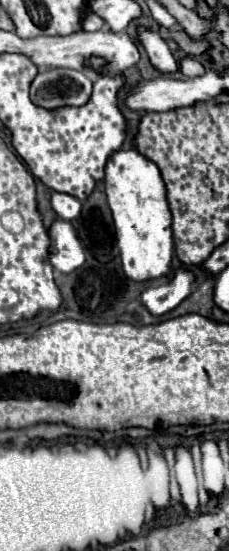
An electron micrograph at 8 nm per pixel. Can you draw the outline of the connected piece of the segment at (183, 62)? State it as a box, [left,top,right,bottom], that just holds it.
[180,57,198,77]

